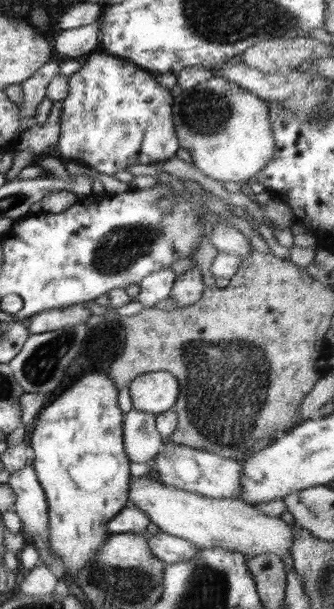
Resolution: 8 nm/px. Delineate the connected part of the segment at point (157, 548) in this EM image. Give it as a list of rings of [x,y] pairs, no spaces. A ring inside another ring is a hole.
[[[146,531],[144,535],[147,537],[147,545],[153,555],[157,555],[167,565],[189,560],[195,556],[196,550],[199,550],[192,547],[187,540],[165,532],[150,534]]]

